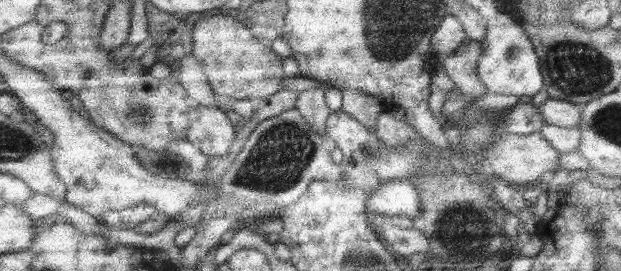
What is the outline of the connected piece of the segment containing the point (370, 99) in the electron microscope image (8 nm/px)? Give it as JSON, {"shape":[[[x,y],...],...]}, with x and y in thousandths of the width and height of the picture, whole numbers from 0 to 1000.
{"shape":[[[549,328],[552,373],[549,410],[572,432],[580,458],[604,487],[605,439],[620,410],[614,362],[586,347],[570,328]]]}

